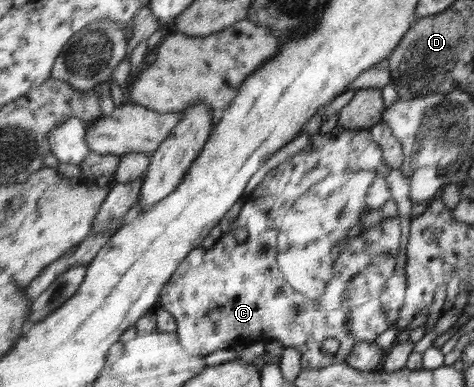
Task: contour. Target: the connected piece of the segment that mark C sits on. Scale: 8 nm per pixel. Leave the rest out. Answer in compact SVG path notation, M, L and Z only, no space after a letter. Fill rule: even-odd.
M337 123L329 133L318 132L309 136L309 142L313 143L313 150L301 149L296 155L270 169L256 188L245 197L244 207L230 233L222 235L209 250L199 247L190 251L172 274L170 281L162 287L156 307L162 307L174 315L179 344L186 350L204 356L226 348L234 338L248 334L252 336L252 340L258 340L258 344L265 344L266 340L278 340L284 349L294 348L301 355L301 368L312 370L344 362L359 343L374 343L382 332L396 327L407 288L406 247L413 222L410 177L406 178L400 169L384 164L382 147L374 142L369 129L347 129ZM396 217L400 220L401 246L391 278L382 284L382 290L380 294L376 294L376 298L362 296L362 290L356 290L360 292L358 300L362 300L362 304L352 304L348 296L350 290L354 290L354 286L358 288L366 284L366 280L362 280L360 284L352 278L354 272L366 268L368 264L374 264L374 258L378 258L378 252L374 248L376 238L366 232L370 232L370 226ZM334 244L348 246L340 252L340 256L330 258L328 262L342 264L332 280L296 280L296 248L306 250L298 252L298 262L310 264L310 258L314 258L316 262L316 254L318 258L322 256L322 252L316 250L324 246L326 254L326 246ZM328 338L340 341L340 349L334 355L321 352L322 342Z

